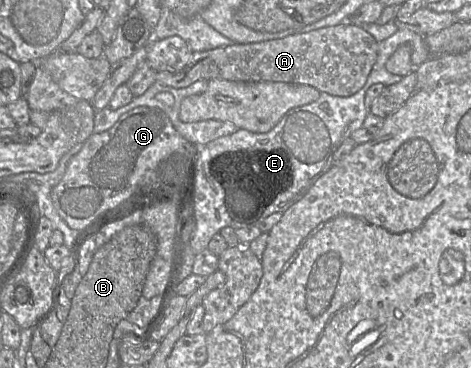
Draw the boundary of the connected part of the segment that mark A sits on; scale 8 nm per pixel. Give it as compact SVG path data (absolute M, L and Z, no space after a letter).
M342 23L282 39L193 52L183 70L159 71L156 82L173 88L185 88L198 80L210 79L285 82L306 84L320 92L349 97L364 86L377 55L378 42L370 33L352 23Z

